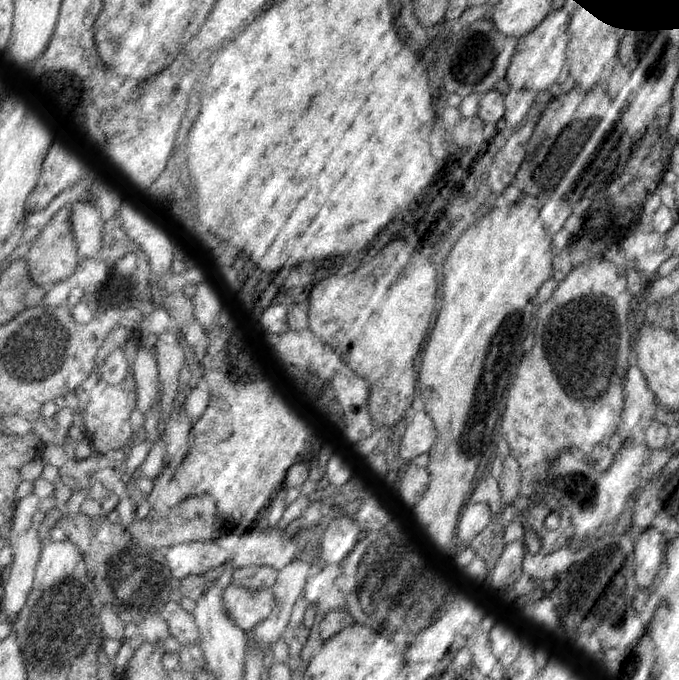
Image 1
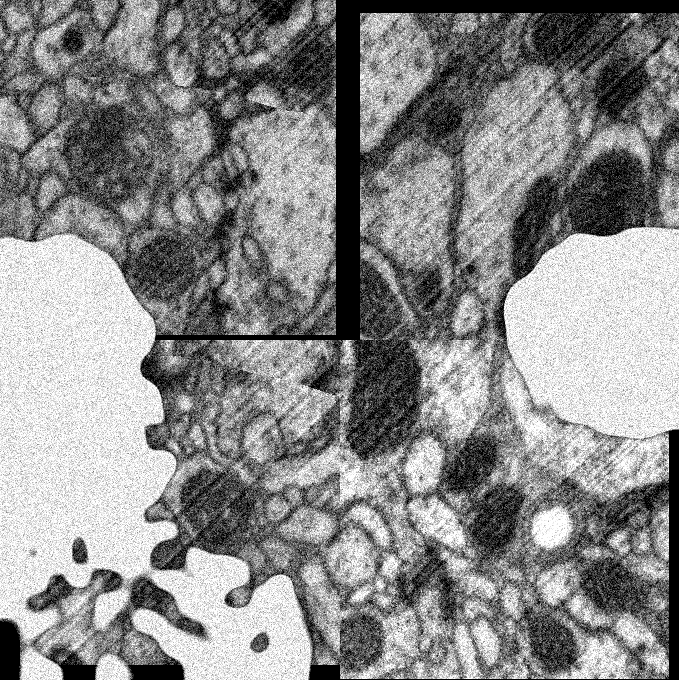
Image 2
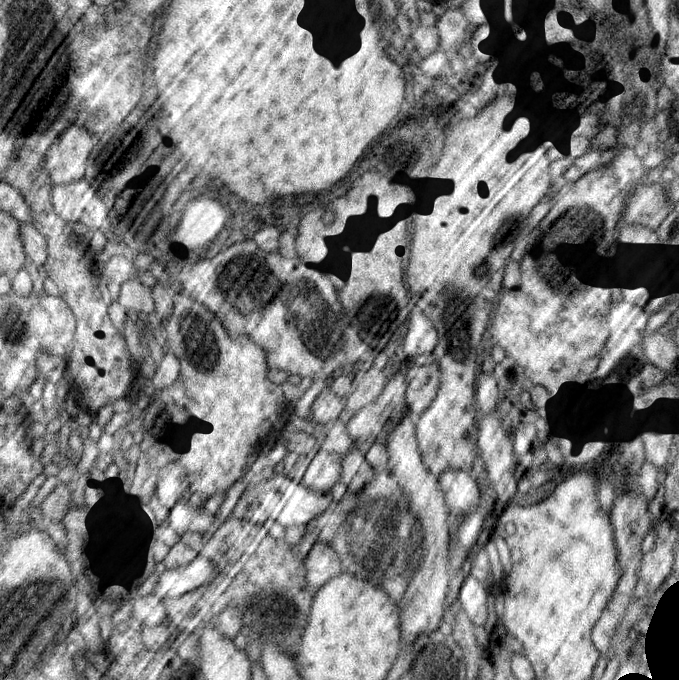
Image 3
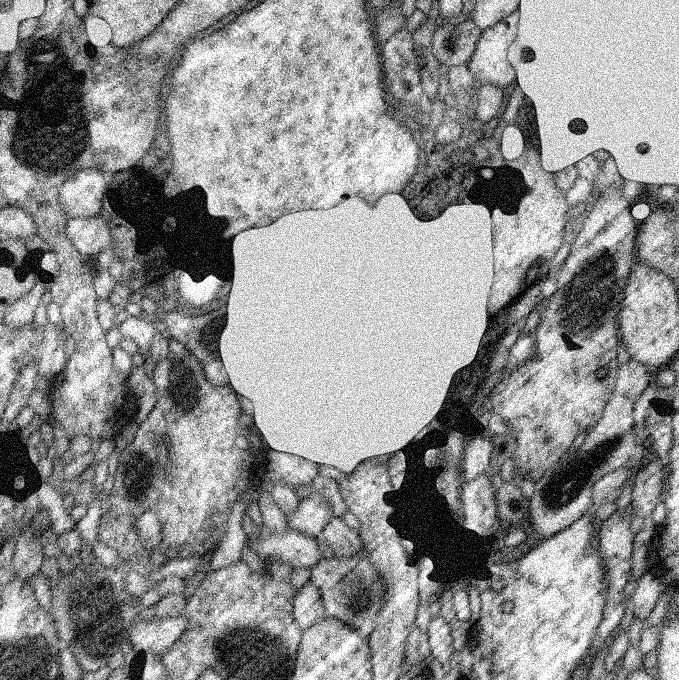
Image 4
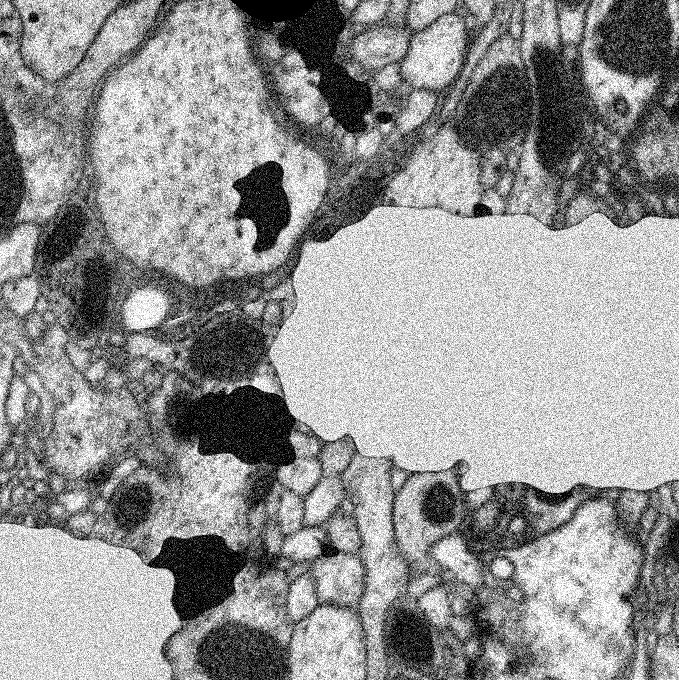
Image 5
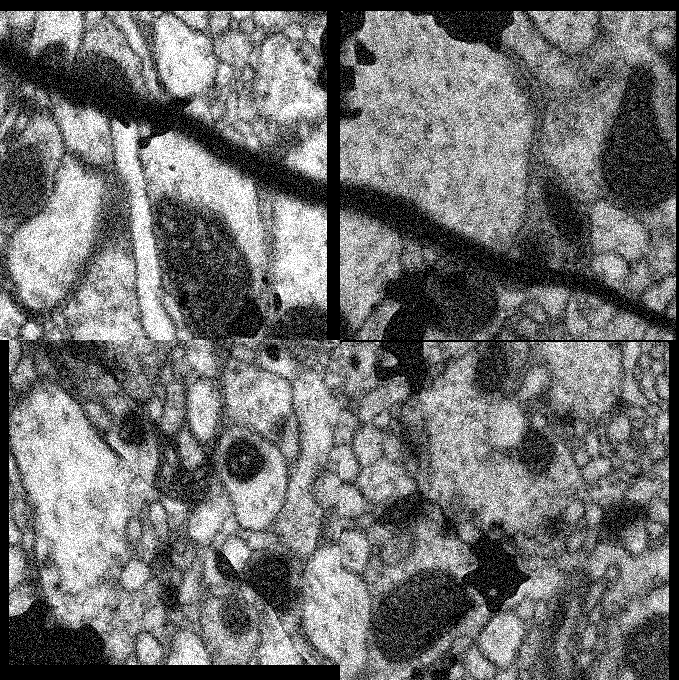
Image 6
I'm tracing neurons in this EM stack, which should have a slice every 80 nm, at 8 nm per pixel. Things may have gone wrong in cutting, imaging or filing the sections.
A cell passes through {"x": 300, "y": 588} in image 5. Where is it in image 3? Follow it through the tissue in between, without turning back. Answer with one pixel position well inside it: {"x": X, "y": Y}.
{"x": 322, "y": 564}

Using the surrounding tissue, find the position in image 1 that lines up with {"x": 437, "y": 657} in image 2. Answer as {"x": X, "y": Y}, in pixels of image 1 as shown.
{"x": 113, "y": 376}

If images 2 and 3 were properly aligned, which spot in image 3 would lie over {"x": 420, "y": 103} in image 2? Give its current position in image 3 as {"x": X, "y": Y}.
{"x": 388, "y": 134}

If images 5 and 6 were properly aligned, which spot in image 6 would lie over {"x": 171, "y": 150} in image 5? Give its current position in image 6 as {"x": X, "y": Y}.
{"x": 440, "y": 134}

